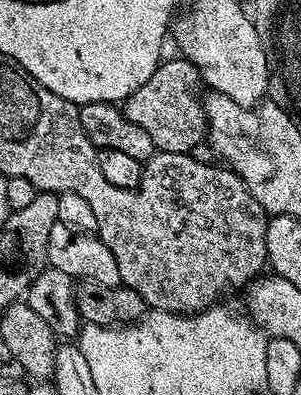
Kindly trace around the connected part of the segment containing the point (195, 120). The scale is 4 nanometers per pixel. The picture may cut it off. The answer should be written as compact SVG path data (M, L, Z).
M174 56L173 59L162 61L157 71L143 84L130 98L125 99L123 109L127 120L139 124L147 136L151 136L154 147L165 156L188 156L191 148L207 138L207 123L205 120L205 108L202 99L197 98L197 85L200 87L203 82L203 75L195 64L188 62L186 58Z

